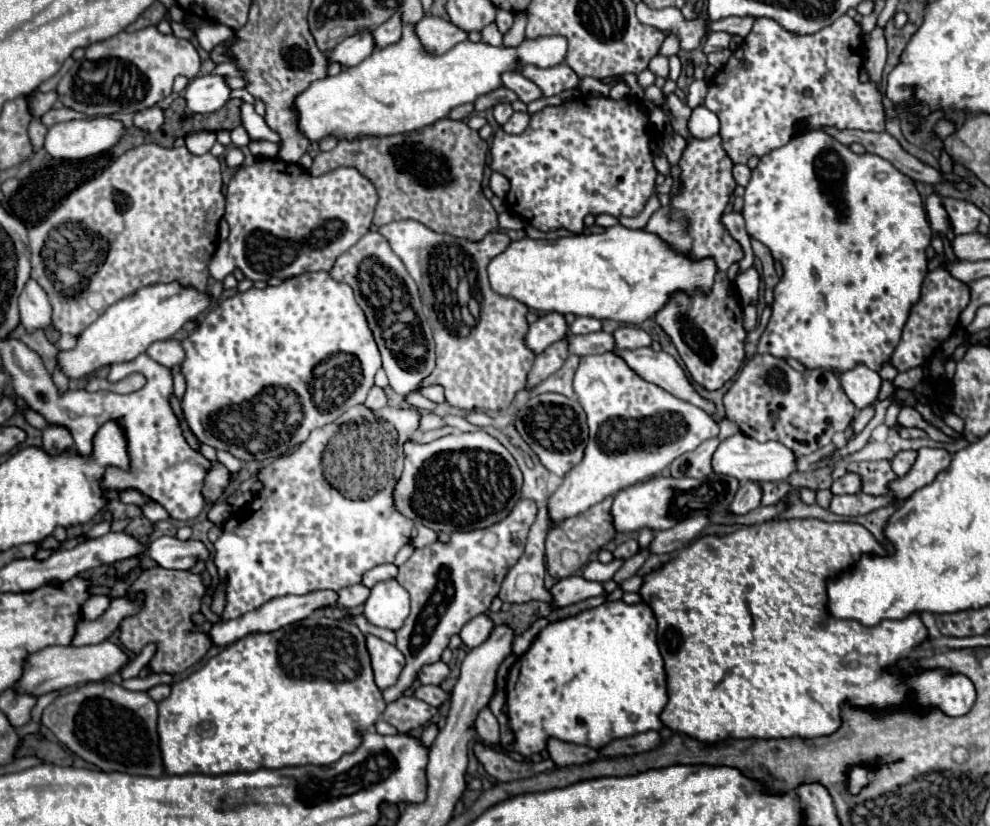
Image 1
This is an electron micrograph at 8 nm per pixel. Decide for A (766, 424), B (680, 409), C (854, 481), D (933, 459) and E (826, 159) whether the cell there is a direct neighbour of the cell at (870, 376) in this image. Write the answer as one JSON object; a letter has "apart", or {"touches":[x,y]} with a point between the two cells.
{"A":{"touches":[846,394]},"B":"apart","C":"apart","D":"apart","E":{"touches":[860,364]}}

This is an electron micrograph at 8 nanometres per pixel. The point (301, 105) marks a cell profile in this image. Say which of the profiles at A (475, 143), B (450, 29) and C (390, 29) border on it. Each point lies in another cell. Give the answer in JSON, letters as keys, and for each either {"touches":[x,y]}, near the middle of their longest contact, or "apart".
{"A":{"touches":[394,134]},"B":{"touches":[434,52]},"C":{"touches":[395,41]}}

